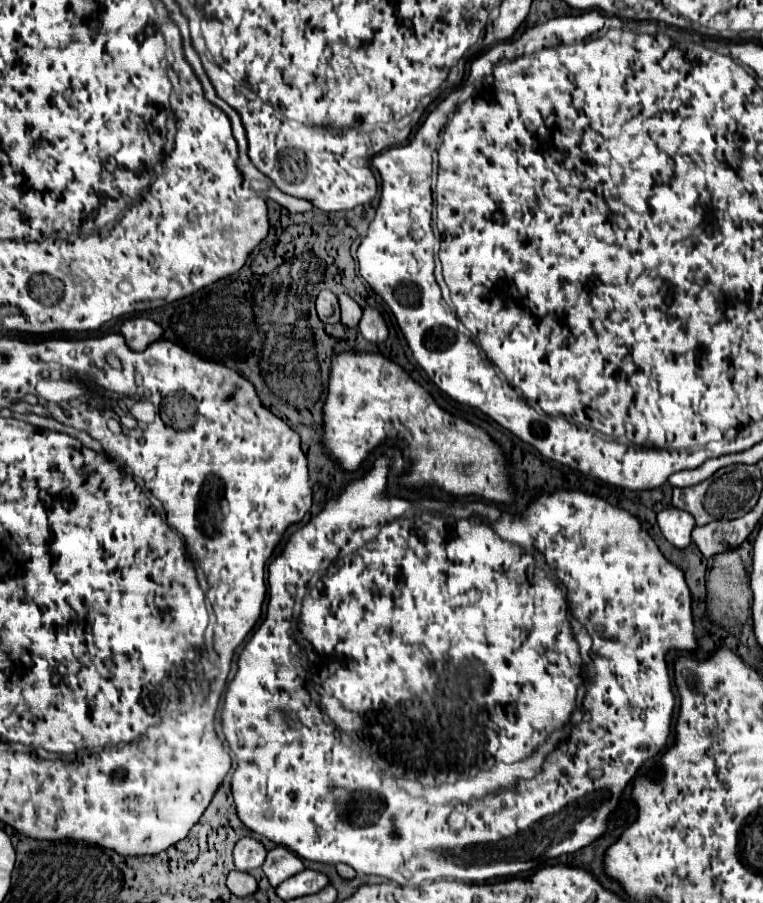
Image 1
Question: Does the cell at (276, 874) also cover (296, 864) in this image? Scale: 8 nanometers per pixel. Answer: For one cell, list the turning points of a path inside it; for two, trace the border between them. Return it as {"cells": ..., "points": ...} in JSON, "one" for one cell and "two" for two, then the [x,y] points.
{"cells":"one","points":[[284,864]]}

